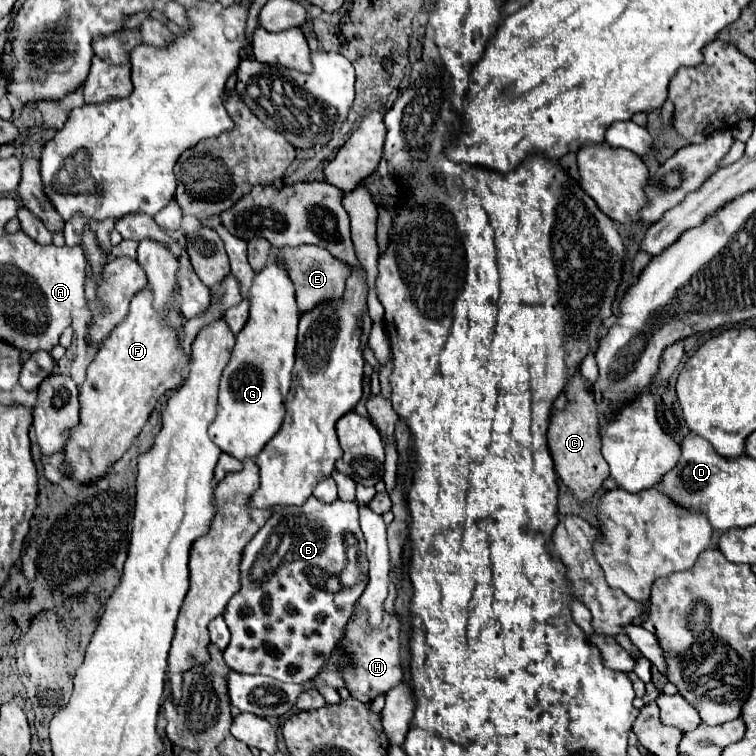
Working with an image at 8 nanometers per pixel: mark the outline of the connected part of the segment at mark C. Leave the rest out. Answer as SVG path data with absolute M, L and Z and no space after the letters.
M577 372L565 392L573 398L573 404L567 410L555 410L551 416L547 440L549 450L557 468L557 474L561 482L573 492L573 498L579 502L585 502L585 498L593 498L595 492L601 488L603 480L609 478L609 466L601 456L601 436L599 436L599 418L597 418L597 406L593 400L593 388L587 380L581 378Z

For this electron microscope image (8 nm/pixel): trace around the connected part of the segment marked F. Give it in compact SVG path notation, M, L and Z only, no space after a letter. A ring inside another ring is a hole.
M143 288L141 292L137 292L137 296L133 296L127 318L121 324L117 324L111 330L111 334L103 340L101 350L87 368L87 380L79 388L81 422L77 428L73 428L65 446L65 460L71 464L73 478L85 482L87 478L101 476L115 460L119 460L149 420L157 400L165 392L175 390L183 384L183 374L187 366L189 356L185 354L179 342L179 330L169 328L169 324L165 324L165 316L153 308L153 292L149 292L149 288Z

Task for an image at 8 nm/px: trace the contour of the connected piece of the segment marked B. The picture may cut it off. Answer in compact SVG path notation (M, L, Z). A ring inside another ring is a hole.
M309 496L301 506L277 506L267 524L253 536L253 540L243 550L241 560L241 590L229 600L225 608L225 622L231 630L229 646L223 656L231 670L241 674L265 674L283 682L307 682L311 680L331 656L335 644L341 640L347 620L353 614L353 606L359 600L361 592L367 586L367 558L365 558L365 540L359 528L359 504L335 500L331 504L319 502L315 496ZM353 534L357 540L357 570L361 572L357 584L343 586L339 590L329 590L327 582L331 576L341 576L347 568L347 542L345 536ZM257 558L267 558L271 572L255 580L251 568Z

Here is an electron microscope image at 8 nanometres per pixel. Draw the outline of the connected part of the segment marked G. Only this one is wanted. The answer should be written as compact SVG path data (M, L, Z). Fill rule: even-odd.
M271 258L267 266L255 274L247 300L249 320L237 334L235 348L223 370L217 418L209 426L211 440L237 460L255 458L281 430L285 418L285 398L291 390L291 372L295 364L299 308L289 270L281 258Z

